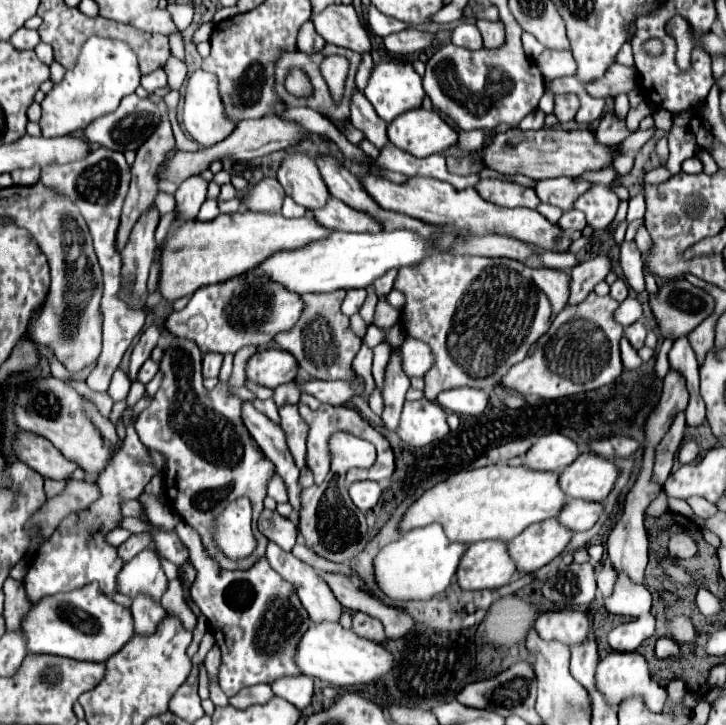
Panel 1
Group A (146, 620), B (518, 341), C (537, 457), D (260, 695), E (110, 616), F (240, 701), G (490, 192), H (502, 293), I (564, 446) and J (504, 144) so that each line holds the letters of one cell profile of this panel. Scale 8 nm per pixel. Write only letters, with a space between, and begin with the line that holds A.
A
B H
C I
D F
E
G
J

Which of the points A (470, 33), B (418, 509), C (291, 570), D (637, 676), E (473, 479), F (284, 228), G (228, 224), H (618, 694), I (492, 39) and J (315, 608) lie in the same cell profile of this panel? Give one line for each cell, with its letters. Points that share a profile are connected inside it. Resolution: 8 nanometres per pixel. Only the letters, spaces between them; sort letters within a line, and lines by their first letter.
A
B E
C J
D H
F G
I

